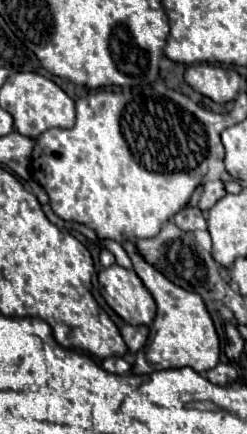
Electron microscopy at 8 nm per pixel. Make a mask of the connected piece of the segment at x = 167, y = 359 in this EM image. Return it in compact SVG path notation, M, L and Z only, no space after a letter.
M130 242L124 244L124 250L128 252L128 256L134 264L134 272L140 276L144 286L150 290L150 294L158 306L156 318L150 326L148 342L142 348L142 352L136 354L136 364L132 368L132 372L150 374L156 370L174 370L174 368L188 366L188 368L194 368L196 372L204 374L210 368L214 368L220 360L220 340L218 340L214 322L206 310L204 300L196 292L186 292L186 290L170 284L170 280L166 280L166 276L156 272L146 260L142 260L142 256L138 256L138 252L134 250L134 246Z

